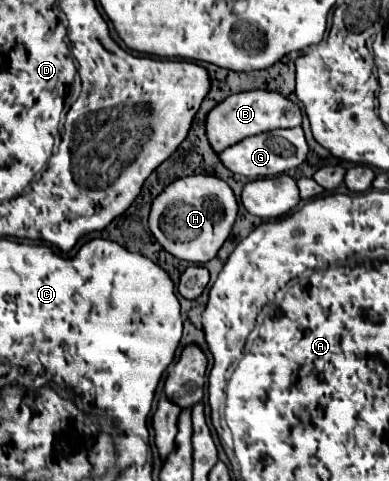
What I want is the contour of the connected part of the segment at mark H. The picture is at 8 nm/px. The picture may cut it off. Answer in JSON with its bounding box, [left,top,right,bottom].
[150,174,238,264]

